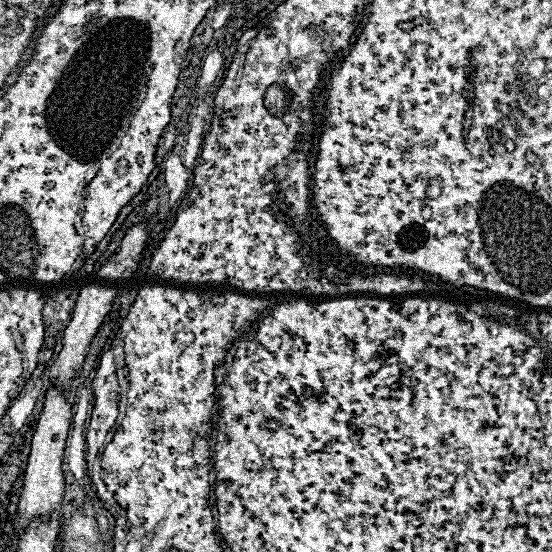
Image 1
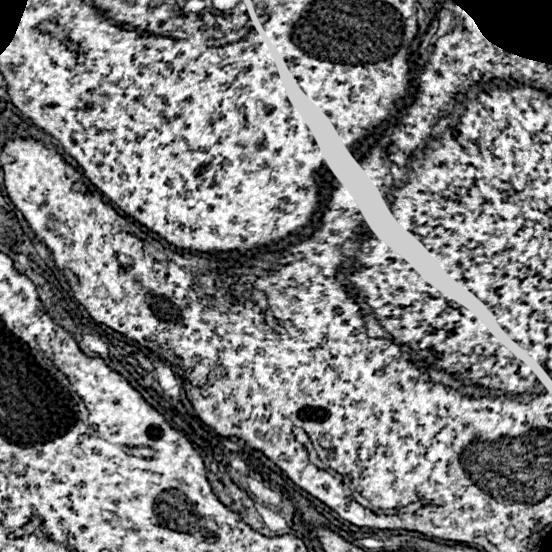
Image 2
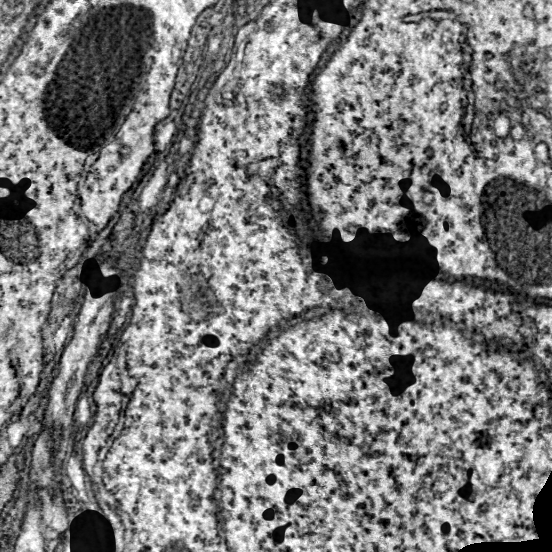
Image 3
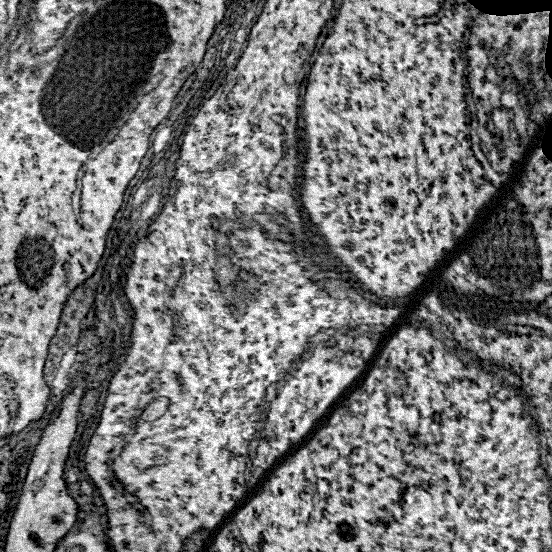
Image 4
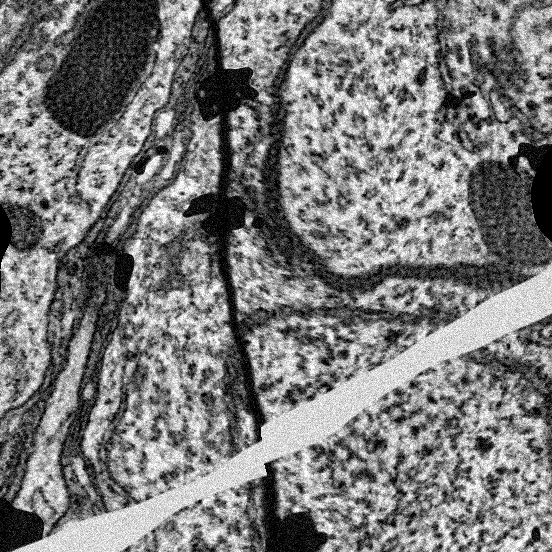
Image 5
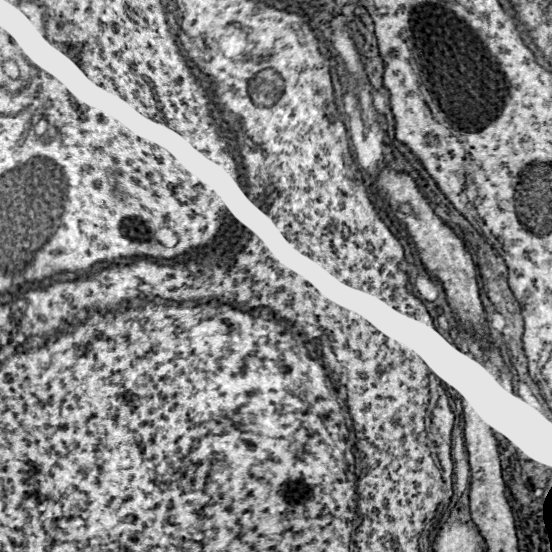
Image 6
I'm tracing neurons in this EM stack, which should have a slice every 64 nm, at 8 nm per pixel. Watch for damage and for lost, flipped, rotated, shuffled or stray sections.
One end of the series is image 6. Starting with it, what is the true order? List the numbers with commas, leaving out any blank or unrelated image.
6, 1, 3, 5, 4, 2

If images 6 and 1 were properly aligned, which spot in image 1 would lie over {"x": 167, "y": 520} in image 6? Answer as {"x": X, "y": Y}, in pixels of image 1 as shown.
{"x": 377, "y": 491}

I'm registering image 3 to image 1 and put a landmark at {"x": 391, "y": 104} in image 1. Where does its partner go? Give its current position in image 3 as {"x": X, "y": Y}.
{"x": 392, "y": 95}

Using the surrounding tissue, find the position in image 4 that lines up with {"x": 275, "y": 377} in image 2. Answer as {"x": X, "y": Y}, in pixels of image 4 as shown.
{"x": 194, "y": 334}

